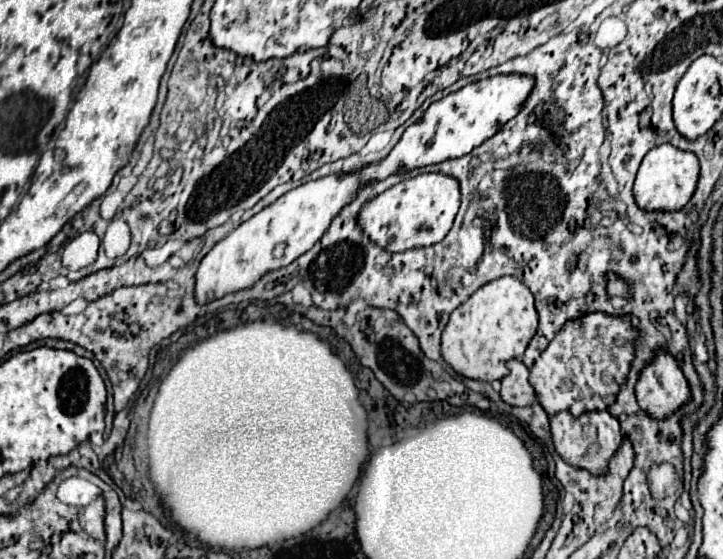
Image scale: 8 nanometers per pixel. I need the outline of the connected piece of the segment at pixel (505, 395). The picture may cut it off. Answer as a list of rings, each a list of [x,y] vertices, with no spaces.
[[[522,360],[508,362],[510,374],[502,380],[500,398],[510,406],[530,406],[536,400],[536,392],[528,382],[528,368]]]

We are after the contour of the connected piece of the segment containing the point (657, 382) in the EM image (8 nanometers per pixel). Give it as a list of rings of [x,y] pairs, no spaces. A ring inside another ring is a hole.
[[[656,350],[650,364],[640,370],[636,398],[638,406],[656,418],[670,416],[690,400],[688,380],[668,350]]]

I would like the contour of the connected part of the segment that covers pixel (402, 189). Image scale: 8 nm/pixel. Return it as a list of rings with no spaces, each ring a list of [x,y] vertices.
[[[420,174],[402,180],[386,192],[366,200],[358,210],[358,224],[362,232],[388,252],[402,252],[418,246],[432,246],[440,242],[452,228],[454,216],[460,208],[458,182],[446,174]]]

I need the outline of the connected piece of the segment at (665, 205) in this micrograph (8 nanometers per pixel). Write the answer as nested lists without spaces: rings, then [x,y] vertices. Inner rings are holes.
[[[668,142],[654,146],[642,160],[636,182],[634,182],[634,198],[636,204],[644,210],[680,210],[692,198],[696,190],[696,182],[700,176],[698,158],[694,152],[680,150]]]

